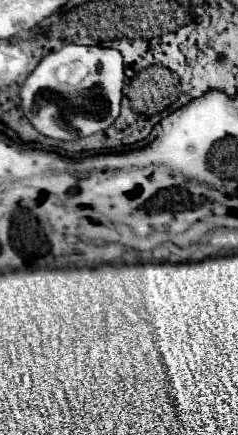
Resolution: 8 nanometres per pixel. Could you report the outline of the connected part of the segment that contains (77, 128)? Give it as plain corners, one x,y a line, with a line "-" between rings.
66,44
62,50
52,52
40,60
40,64
34,68
34,72
26,78
20,98
24,116
32,122
32,126
56,140
76,140
82,136
90,136
94,132
106,130
116,116
120,114
120,90
124,80
124,62
120,56
120,50
114,48
98,48
98,46
76,46

